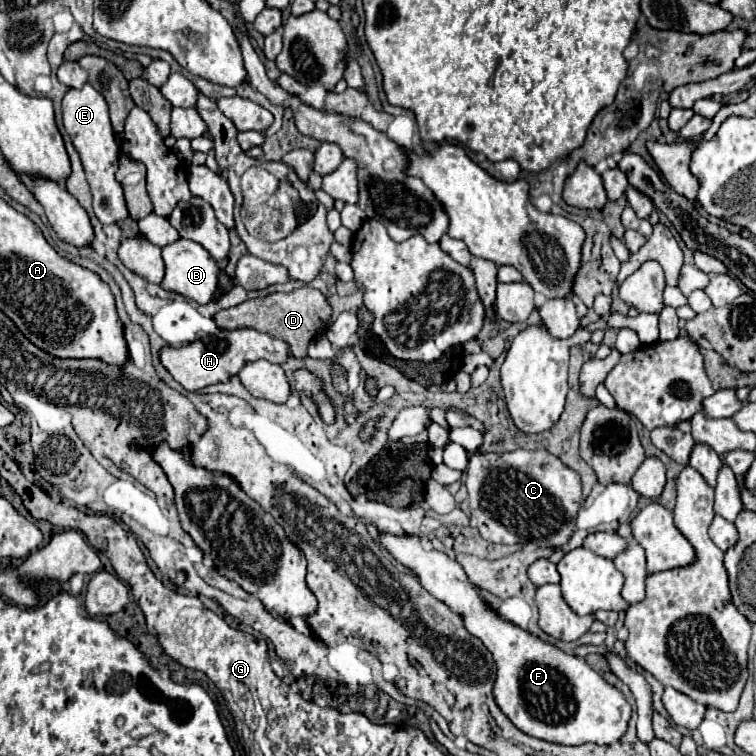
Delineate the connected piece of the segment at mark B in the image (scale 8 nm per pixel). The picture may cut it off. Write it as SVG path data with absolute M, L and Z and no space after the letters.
M180 238L162 248L162 258L164 258L164 266L166 266L166 276L160 286L164 290L172 290L176 294L192 298L198 304L208 304L212 300L216 286L218 286L218 264L200 244Z

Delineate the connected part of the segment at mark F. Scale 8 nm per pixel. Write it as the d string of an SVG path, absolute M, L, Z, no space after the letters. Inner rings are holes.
M384 532L380 542L398 562L416 572L420 584L432 596L462 616L464 628L490 650L496 662L494 700L518 730L566 746L580 746L586 742L612 744L624 736L632 712L630 704L624 694L594 672L584 658L566 654L554 644L542 642L528 630L500 618L498 612L480 598L460 564L450 560L444 552L426 548L418 536L392 536Z

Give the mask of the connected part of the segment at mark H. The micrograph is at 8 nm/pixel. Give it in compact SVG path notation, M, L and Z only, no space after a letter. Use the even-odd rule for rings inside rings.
M238 328L238 330L218 330L206 340L196 340L180 348L164 346L160 350L160 362L174 376L174 380L178 380L186 390L194 392L208 384L226 382L230 376L238 374L240 368L250 360L264 358L272 364L282 364L288 358L288 354L290 350L282 340L266 336L254 328Z

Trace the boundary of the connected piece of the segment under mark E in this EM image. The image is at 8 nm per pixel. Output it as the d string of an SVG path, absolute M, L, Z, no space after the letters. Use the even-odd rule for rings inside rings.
M84 84L82 88L70 88L62 100L62 116L64 116L64 128L72 138L74 148L80 154L80 160L84 164L86 180L92 190L92 206L94 214L102 224L114 224L128 216L122 186L116 182L114 174L118 170L118 142L108 118L108 104L100 92L96 92L90 84Z

